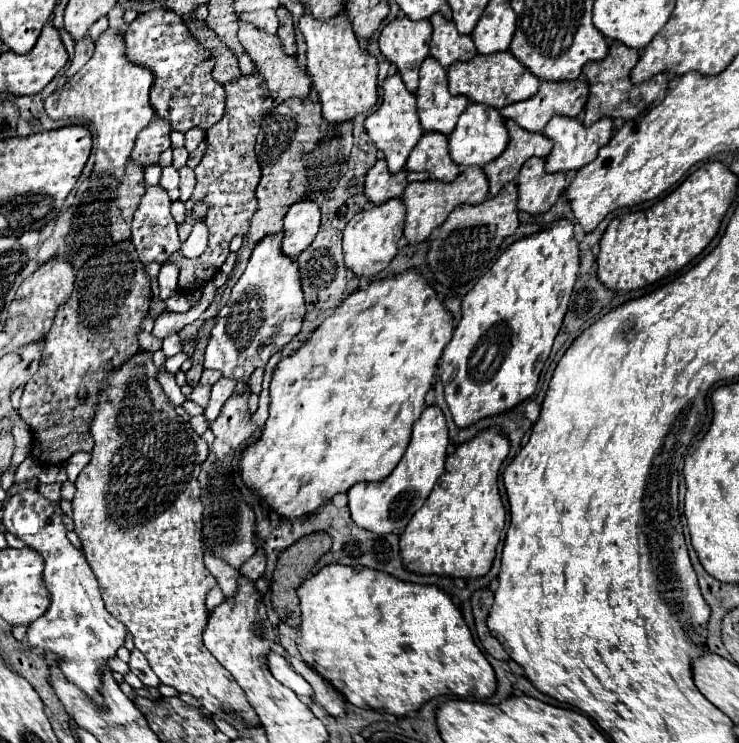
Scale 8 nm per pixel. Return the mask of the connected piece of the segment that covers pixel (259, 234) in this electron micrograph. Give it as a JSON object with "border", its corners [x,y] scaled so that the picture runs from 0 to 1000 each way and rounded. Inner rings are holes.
{"border":[[[390,135],[384,140],[376,140],[365,148],[365,153],[355,162],[349,191],[346,191],[346,210],[355,229],[355,240],[346,250],[346,266],[349,266],[349,283],[341,291],[341,301],[336,315],[330,318],[327,334],[319,339],[322,350],[317,355],[317,363],[309,369],[309,380],[298,386],[290,405],[271,431],[254,436],[244,452],[246,452],[246,474],[254,479],[254,485],[263,482],[265,471],[265,447],[276,433],[291,428],[298,417],[311,402],[311,388],[319,382],[325,369],[330,366],[336,347],[344,336],[344,331],[365,315],[382,312],[382,296],[390,285],[390,280],[406,269],[436,269],[441,258],[447,258],[455,248],[455,240],[463,240],[471,229],[471,210],[476,202],[476,170],[465,167],[444,167],[433,156],[433,140],[417,135]],[[474,172],[474,175],[465,175]],[[433,248],[433,250],[430,250]]]}

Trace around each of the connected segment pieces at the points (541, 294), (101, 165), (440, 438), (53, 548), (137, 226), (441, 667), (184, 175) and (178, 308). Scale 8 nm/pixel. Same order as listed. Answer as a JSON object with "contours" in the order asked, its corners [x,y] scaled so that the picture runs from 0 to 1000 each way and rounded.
{"contours":[[[[766,293],[693,326],[625,404],[625,428],[595,482],[595,509],[617,573],[677,557],[717,536],[769,415],[785,363],[777,304]]],[[[143,40],[135,48],[122,83],[114,92],[108,92],[103,102],[97,102],[97,108],[76,118],[76,124],[70,124],[70,129],[62,135],[60,145],[68,162],[111,159],[127,178],[130,188],[130,218],[124,229],[127,240],[135,234],[149,234],[157,242],[165,242],[187,178],[198,172],[211,156],[200,135],[200,121],[206,110],[208,110],[206,97],[200,97],[192,89],[181,89],[179,83],[171,81],[168,54],[157,43]]],[[[579,546],[568,565],[560,571],[558,592],[549,611],[530,633],[530,638],[514,649],[484,649],[471,659],[471,686],[476,700],[509,719],[544,716],[552,705],[552,697],[574,678],[590,646],[601,638],[601,619],[606,603],[606,576],[601,557],[593,546]]],[[[46,654],[24,659],[19,668],[14,668],[3,686],[5,711],[32,727],[38,738],[49,740],[60,751],[57,781],[68,802],[68,816],[60,829],[38,843],[35,869],[41,875],[54,875],[57,880],[76,880],[76,896],[89,915],[106,923],[133,956],[141,956],[141,937],[135,931],[141,910],[138,896],[146,896],[146,891],[157,886],[157,875],[168,867],[171,843],[141,818],[130,775],[114,746],[92,729],[81,692],[81,681],[51,665]]],[[[206,250],[198,253],[198,261],[187,277],[187,283],[181,285],[181,299],[179,299],[179,328],[187,339],[187,347],[192,353],[217,353],[222,355],[222,350],[227,350],[227,345],[238,336],[244,336],[244,320],[238,312],[238,299],[230,288],[230,266],[225,261],[222,253],[217,250]]],[[[444,759],[403,789],[403,805],[409,821],[403,875],[409,888],[479,950],[517,953],[533,964],[549,964],[595,934],[650,942],[666,937],[671,929],[671,910],[663,891],[641,867],[622,821],[593,789],[547,783],[503,764]]],[[[249,223],[241,231],[244,231],[244,250],[241,250],[244,253],[244,269],[252,272],[257,266],[257,261],[260,261],[260,256],[263,256],[263,245],[265,245],[263,242],[263,229]]],[[[238,393],[235,398],[230,398],[225,404],[225,412],[230,420],[254,420],[257,417],[257,406],[254,406],[252,396],[246,396],[246,393]]]]}

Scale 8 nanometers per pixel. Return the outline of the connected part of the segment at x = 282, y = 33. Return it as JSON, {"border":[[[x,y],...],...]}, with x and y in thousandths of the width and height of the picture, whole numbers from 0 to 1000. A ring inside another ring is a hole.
{"border":[[[379,8],[376,13],[376,27],[379,27],[379,38],[376,38],[376,51],[382,57],[382,65],[387,73],[401,73],[401,59],[398,59],[398,27],[392,22],[392,16],[387,11]]]}

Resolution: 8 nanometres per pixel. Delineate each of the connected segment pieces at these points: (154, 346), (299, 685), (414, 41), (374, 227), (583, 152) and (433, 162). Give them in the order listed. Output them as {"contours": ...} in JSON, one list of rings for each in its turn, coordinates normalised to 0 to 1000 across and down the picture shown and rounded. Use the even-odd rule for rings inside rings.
{"contours":[[[[189,444],[187,450],[187,463],[189,463],[189,468],[192,471],[203,471],[203,474],[211,474],[219,463],[214,460],[214,455],[208,455],[206,450],[200,450],[200,447],[195,447],[195,444]]],[[[365,878],[360,888],[363,888],[363,899],[365,899],[368,910],[371,910],[379,921],[384,921],[384,923],[390,923],[392,929],[398,929],[401,937],[403,937],[411,948],[422,945],[422,937],[425,937],[422,923],[419,923],[406,907],[398,904],[398,899],[392,896],[392,891],[390,891],[387,886],[376,883],[373,878]]],[[[536,24],[522,32],[514,43],[512,59],[514,70],[522,81],[539,89],[539,100],[544,102],[549,118],[563,124],[566,118],[566,97],[571,81],[582,73],[582,46],[585,32],[582,27],[555,27],[555,24]]],[[[530,266],[520,275],[503,275],[484,285],[465,307],[465,353],[482,371],[503,374],[517,366],[539,339],[539,323],[544,320],[549,293],[549,277],[544,266]]],[[[747,156],[744,164],[736,172],[736,180],[750,191],[747,205],[739,213],[739,229],[742,231],[769,231],[769,229],[785,229],[788,223],[798,221],[809,202],[823,194],[828,183],[828,159],[812,159],[801,170],[790,170],[782,159],[771,156]]],[[[595,178],[571,180],[568,191],[563,194],[549,218],[549,226],[560,231],[579,229],[590,242],[598,245],[612,245],[622,231],[622,223],[614,221],[606,207],[606,186]]]]}

